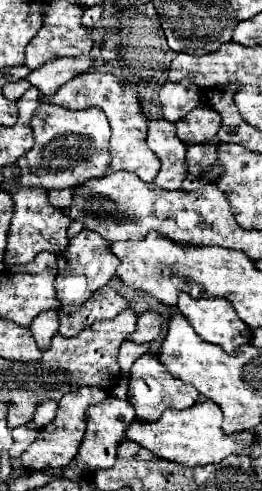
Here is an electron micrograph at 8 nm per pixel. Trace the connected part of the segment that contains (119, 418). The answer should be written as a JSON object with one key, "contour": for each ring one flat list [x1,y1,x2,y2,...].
{"contour":[[108,396,104,402,106,404,90,406,86,412,88,430,86,430,86,436,80,444,76,460,74,460,74,464,84,464,86,474,94,474,98,470,112,468,112,464,116,462,116,448,124,440,124,428,128,428,128,424,136,418,132,404,128,404,126,400,116,400,116,398]]}

